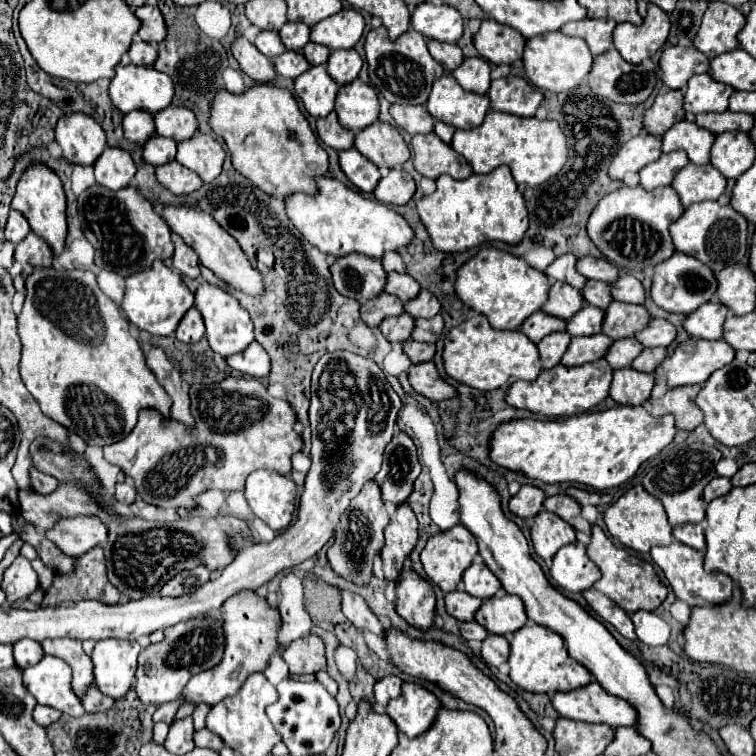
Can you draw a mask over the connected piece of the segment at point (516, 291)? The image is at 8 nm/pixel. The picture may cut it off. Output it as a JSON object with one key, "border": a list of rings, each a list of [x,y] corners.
{"border":[[[488,247],[480,249],[456,271],[454,291],[466,307],[484,315],[492,329],[514,331],[524,323],[524,319],[528,319],[534,311],[538,311],[540,305],[544,305],[548,285],[550,285],[548,277],[542,277],[542,271],[532,269],[520,257]]]}

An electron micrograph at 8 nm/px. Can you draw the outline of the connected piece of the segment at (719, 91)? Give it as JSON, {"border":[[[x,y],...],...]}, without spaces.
{"border":[[[708,73],[690,77],[684,91],[684,113],[724,113],[728,109],[728,97],[734,93],[730,85],[714,83]]]}

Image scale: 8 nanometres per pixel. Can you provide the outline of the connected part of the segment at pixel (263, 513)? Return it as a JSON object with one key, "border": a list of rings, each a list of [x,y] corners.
{"border":[[[260,469],[248,477],[244,495],[252,513],[270,529],[282,531],[290,525],[296,511],[296,485],[292,479]]]}

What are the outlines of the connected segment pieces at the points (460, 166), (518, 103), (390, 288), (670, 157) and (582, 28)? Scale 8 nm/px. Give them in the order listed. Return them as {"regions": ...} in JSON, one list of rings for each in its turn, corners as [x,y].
{"regions":[[[[436,133],[414,135],[412,137],[414,151],[414,169],[430,179],[438,179],[440,175],[452,175],[454,179],[466,179],[472,175],[472,167],[464,157],[460,157],[450,145],[446,145]]],[[[514,75],[492,81],[488,97],[490,97],[490,107],[494,111],[512,113],[520,117],[534,117],[538,105],[544,99],[540,89],[536,89],[526,79]]],[[[388,273],[384,293],[396,295],[400,301],[410,301],[420,293],[420,285],[406,273]]],[[[672,151],[666,155],[660,155],[656,161],[648,163],[640,171],[640,185],[646,191],[652,191],[656,187],[664,187],[672,183],[672,177],[676,171],[680,171],[684,165],[688,165],[688,157],[684,151]]],[[[580,19],[580,21],[572,21],[566,23],[560,31],[564,35],[574,35],[574,37],[582,37],[592,55],[600,55],[604,51],[608,51],[612,47],[612,31],[614,31],[616,23],[608,21],[608,19]]]]}

